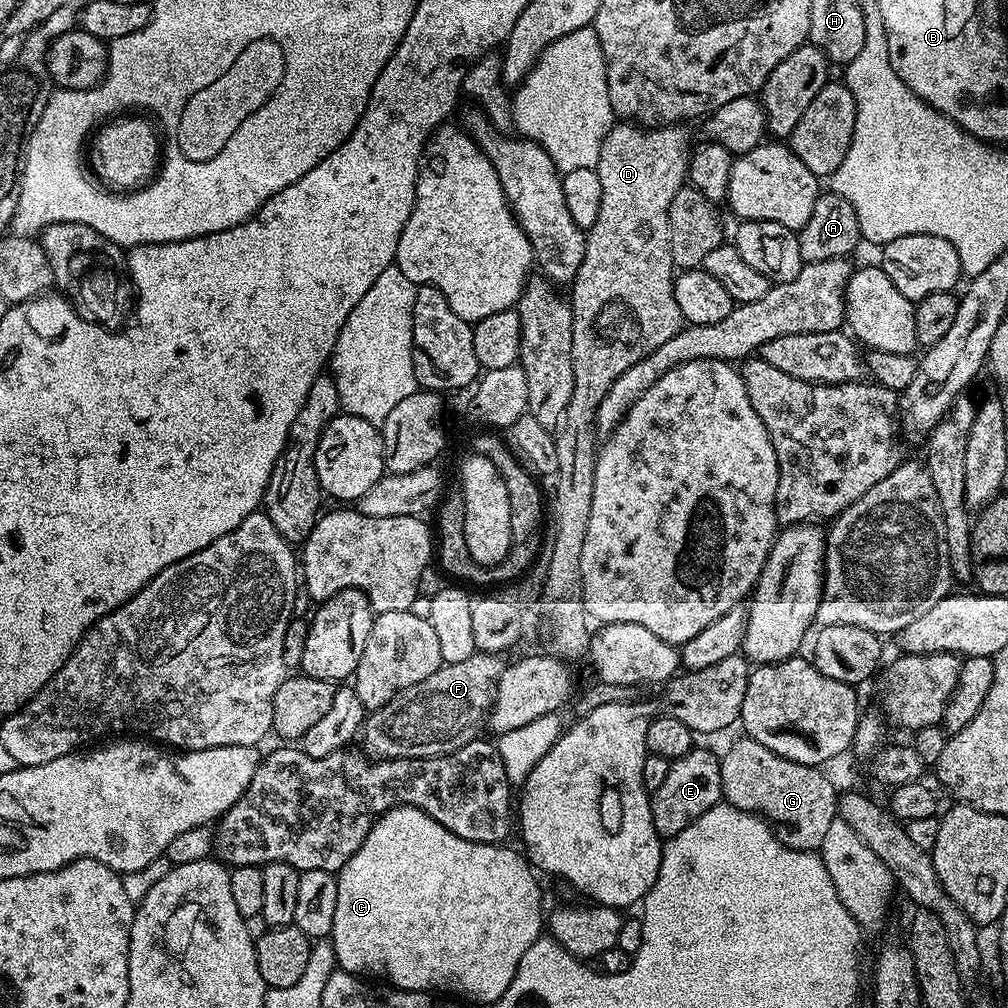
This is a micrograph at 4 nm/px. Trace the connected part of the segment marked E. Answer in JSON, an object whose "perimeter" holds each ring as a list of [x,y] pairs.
{"perimeter":[[[693,746],[684,756],[672,760],[670,774],[663,780],[662,786],[658,786],[658,790],[651,793],[654,826],[661,837],[678,834],[678,830],[686,830],[686,826],[690,826],[694,818],[706,814],[706,810],[721,803],[723,794],[720,756],[708,748]]]}

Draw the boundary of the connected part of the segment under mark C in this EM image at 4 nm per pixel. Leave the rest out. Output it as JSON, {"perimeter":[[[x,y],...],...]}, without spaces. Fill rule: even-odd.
{"perimeter":[[[399,804],[384,813],[336,876],[338,910],[330,943],[339,971],[361,978],[381,976],[381,981],[407,992],[451,994],[484,1006],[498,1002],[523,954],[544,930],[535,871],[523,853],[508,847],[458,838],[412,804]]]}

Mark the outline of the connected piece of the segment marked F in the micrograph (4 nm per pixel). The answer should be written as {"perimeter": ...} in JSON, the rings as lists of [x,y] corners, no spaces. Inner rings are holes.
{"perimeter":[[[477,652],[466,658],[466,662],[443,663],[430,678],[422,678],[414,686],[400,692],[386,706],[375,709],[362,725],[363,747],[373,757],[382,760],[398,758],[430,758],[431,756],[449,756],[454,750],[466,746],[481,735],[480,724],[485,723],[488,711],[492,709],[492,699],[496,696],[496,683],[504,672],[506,664],[499,655],[491,652]]]}

